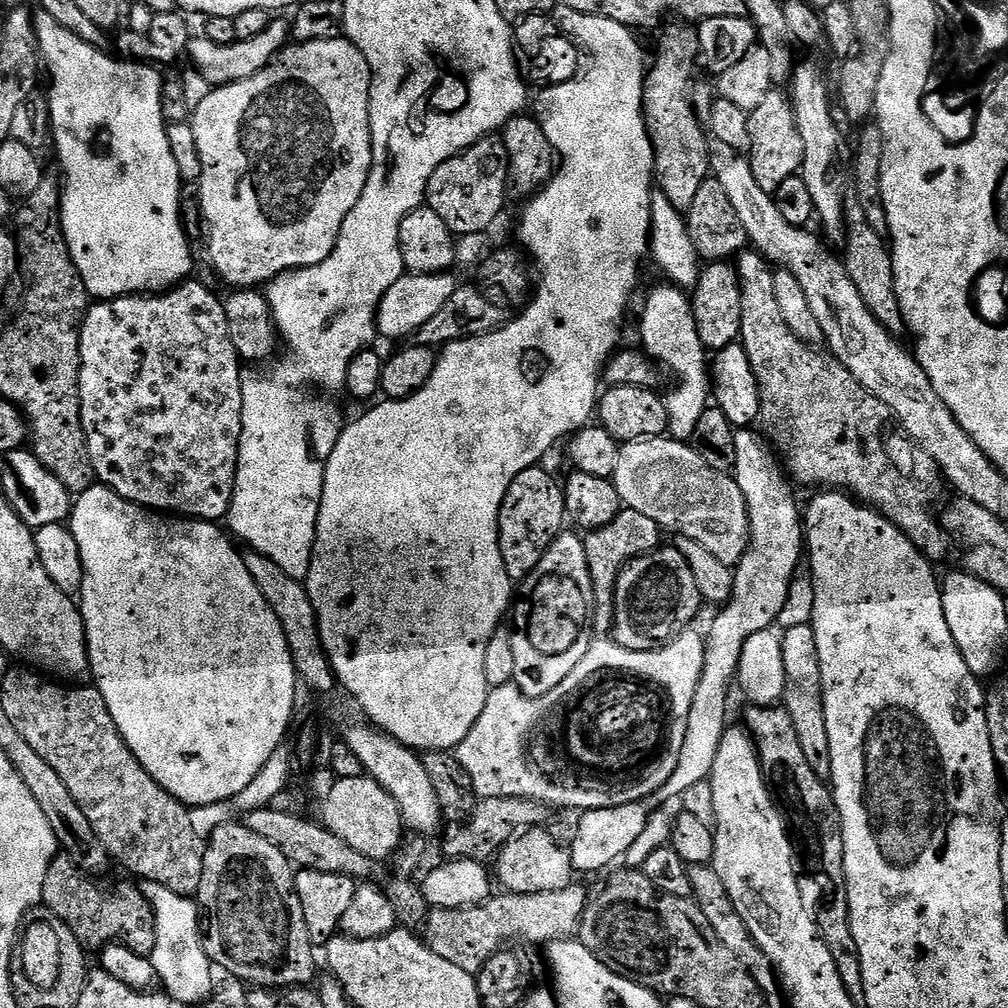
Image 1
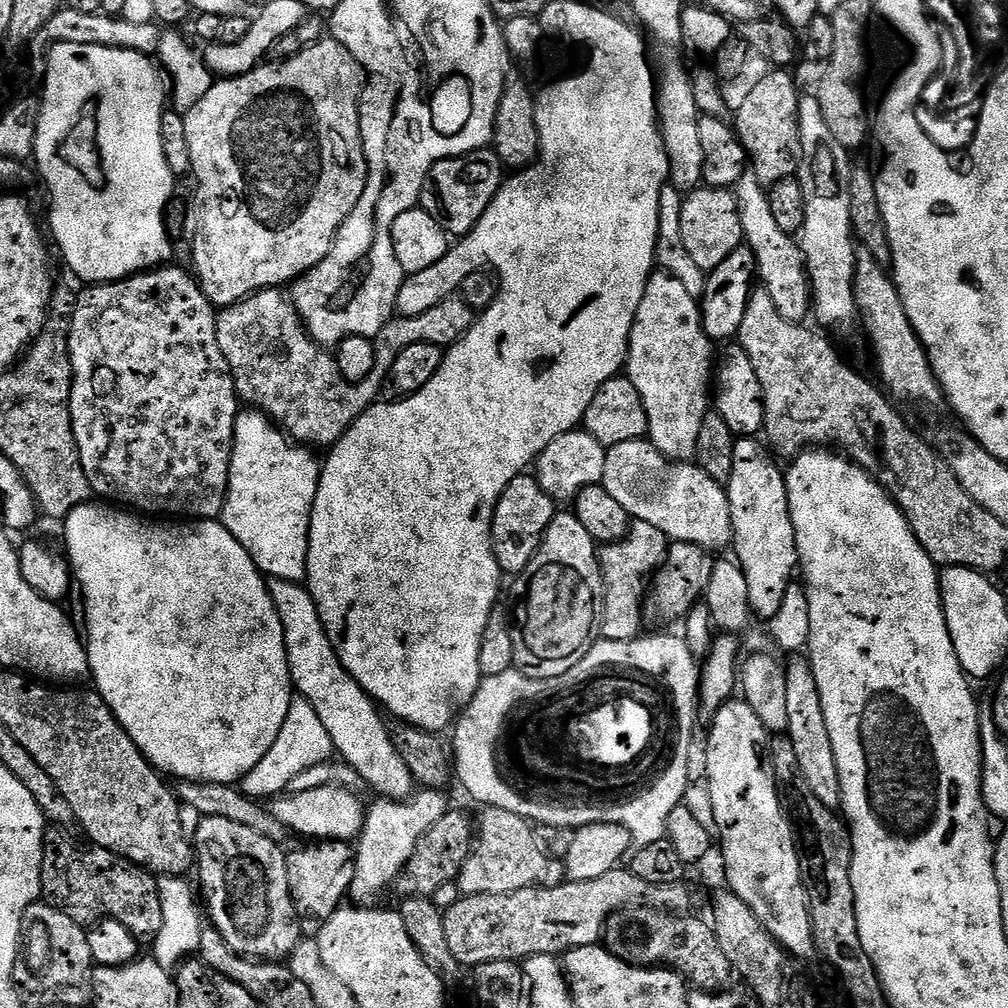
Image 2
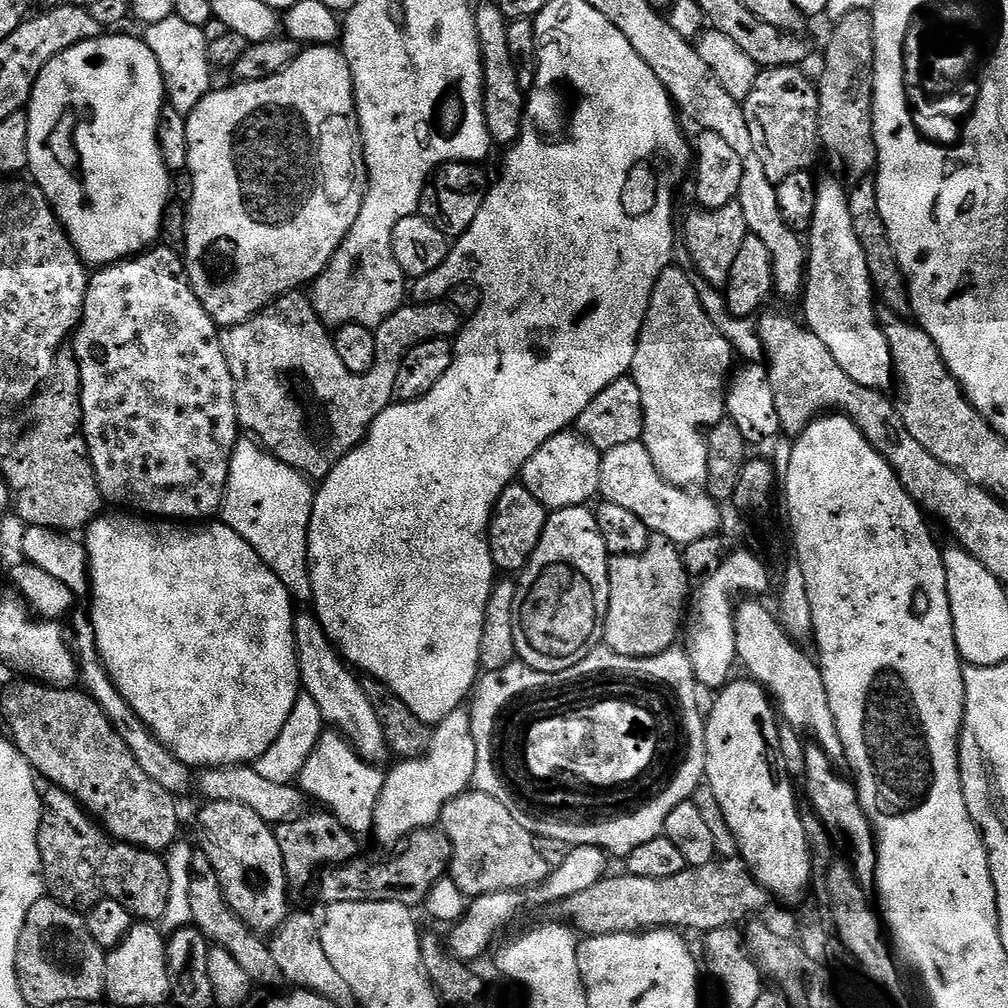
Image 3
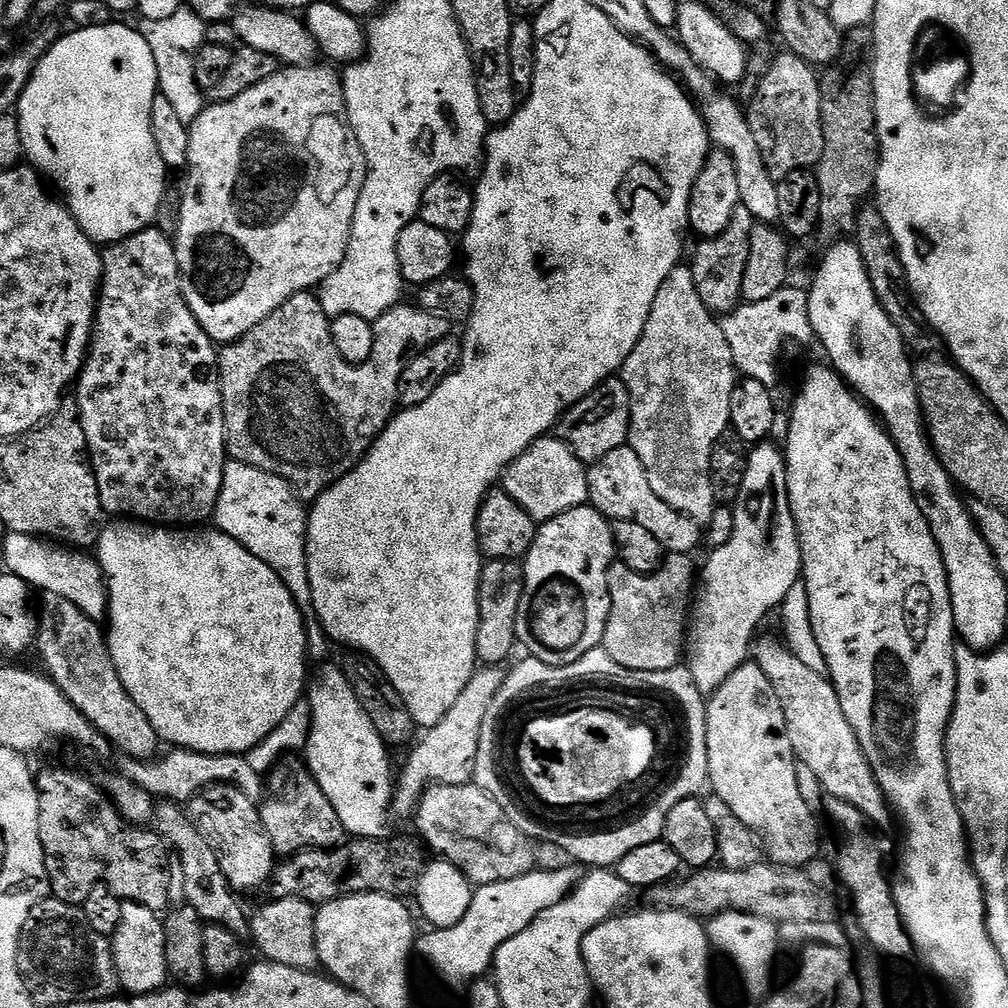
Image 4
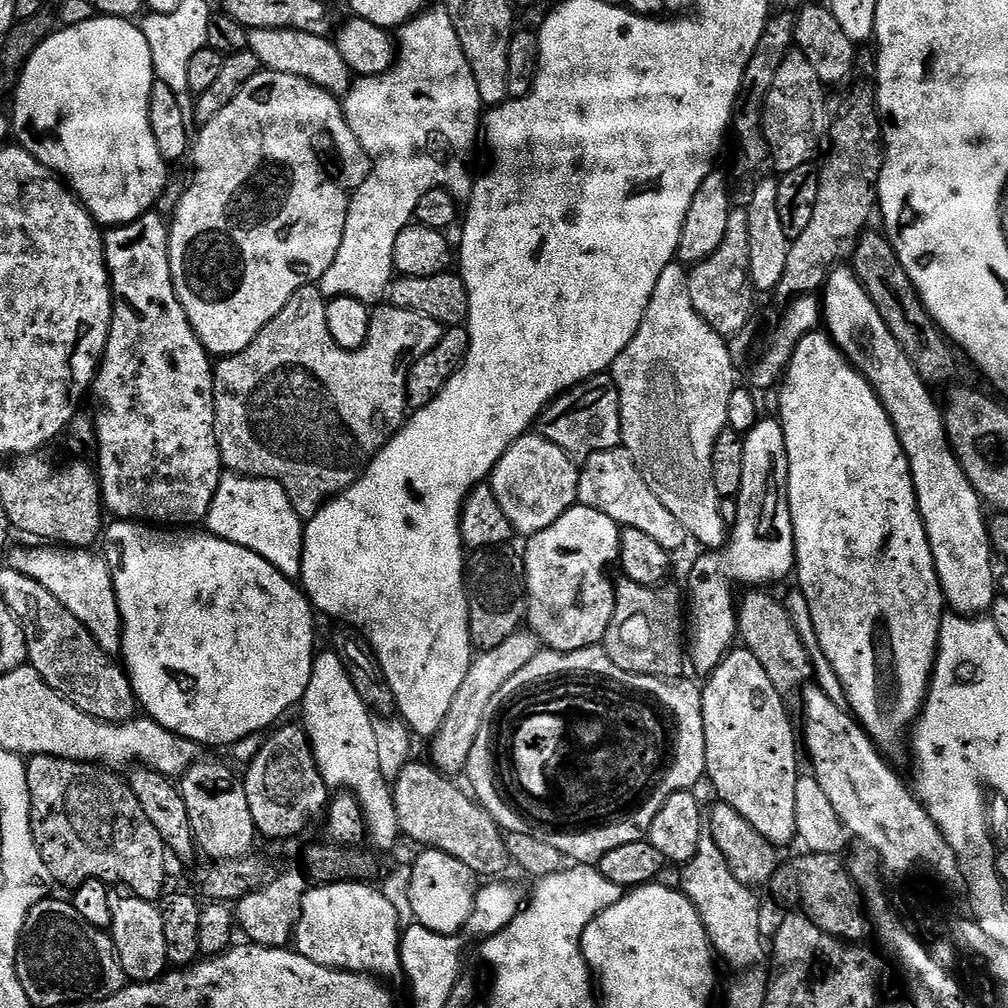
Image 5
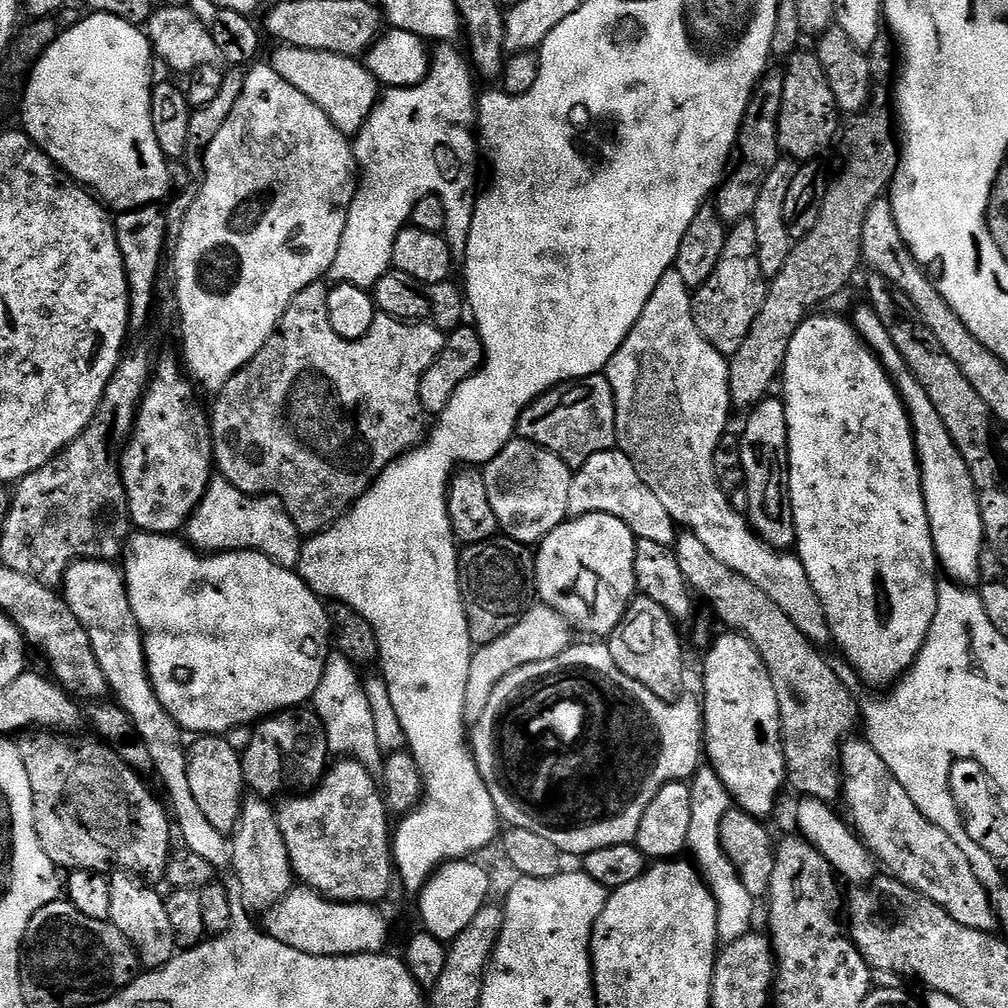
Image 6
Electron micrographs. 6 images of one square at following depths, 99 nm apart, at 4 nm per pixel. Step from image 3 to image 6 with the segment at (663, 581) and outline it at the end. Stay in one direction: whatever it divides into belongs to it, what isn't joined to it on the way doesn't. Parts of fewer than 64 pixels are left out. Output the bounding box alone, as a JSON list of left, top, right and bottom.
[606,595,685,701]

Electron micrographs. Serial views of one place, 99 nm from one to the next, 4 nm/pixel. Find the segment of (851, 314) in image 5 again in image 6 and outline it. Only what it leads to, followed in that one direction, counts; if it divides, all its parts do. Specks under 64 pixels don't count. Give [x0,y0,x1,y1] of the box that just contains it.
[850,306,986,586]

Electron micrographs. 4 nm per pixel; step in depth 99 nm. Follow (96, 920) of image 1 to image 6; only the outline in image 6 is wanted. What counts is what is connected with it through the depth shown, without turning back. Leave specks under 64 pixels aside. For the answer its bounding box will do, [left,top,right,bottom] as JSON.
[18,730,174,878]

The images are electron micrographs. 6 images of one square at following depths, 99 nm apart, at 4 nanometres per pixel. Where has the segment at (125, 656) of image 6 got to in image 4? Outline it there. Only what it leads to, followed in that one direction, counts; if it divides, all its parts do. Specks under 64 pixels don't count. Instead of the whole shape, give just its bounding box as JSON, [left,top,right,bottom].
[4,532,108,622]

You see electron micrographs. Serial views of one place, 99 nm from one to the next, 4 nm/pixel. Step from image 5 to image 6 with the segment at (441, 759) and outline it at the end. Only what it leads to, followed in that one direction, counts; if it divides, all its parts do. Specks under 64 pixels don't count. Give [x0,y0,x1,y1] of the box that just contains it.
[464,602,574,722]

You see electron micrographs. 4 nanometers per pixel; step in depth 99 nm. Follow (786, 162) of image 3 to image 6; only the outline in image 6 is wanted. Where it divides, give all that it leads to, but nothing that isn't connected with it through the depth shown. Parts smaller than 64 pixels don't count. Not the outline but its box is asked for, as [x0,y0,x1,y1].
[778,50,838,162]

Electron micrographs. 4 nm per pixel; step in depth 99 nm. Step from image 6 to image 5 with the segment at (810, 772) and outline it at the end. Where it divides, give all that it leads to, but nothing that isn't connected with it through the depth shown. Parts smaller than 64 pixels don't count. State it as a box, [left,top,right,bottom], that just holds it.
[738,590,812,694]

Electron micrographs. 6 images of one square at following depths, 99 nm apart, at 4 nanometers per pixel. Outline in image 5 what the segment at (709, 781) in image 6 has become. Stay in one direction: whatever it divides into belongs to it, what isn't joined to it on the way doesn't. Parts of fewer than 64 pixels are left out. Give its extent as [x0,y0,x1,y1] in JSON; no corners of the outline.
[682,834,766,970]

